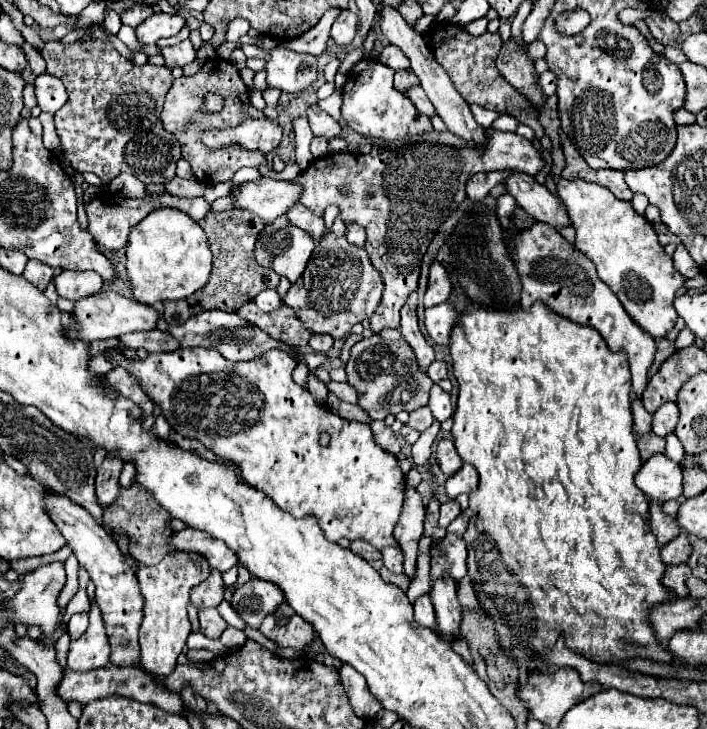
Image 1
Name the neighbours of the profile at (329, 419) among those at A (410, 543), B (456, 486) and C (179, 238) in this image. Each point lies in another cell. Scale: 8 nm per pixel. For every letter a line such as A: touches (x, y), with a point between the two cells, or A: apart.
A: touches (398, 518)
B: apart
C: apart

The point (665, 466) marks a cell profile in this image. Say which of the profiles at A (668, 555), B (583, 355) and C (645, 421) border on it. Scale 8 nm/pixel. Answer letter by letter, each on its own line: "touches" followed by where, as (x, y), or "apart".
A: apart
B: touches (637, 485)
C: apart

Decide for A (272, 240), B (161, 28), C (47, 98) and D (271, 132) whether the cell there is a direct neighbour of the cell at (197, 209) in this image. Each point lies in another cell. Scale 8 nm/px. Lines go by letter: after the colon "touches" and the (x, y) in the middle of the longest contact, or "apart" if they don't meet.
A: apart
B: apart
C: apart
D: apart

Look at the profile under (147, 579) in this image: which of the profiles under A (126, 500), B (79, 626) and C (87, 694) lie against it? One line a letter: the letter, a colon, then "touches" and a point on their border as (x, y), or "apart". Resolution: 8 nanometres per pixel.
A: touches (158, 562)
B: apart
C: touches (146, 671)

